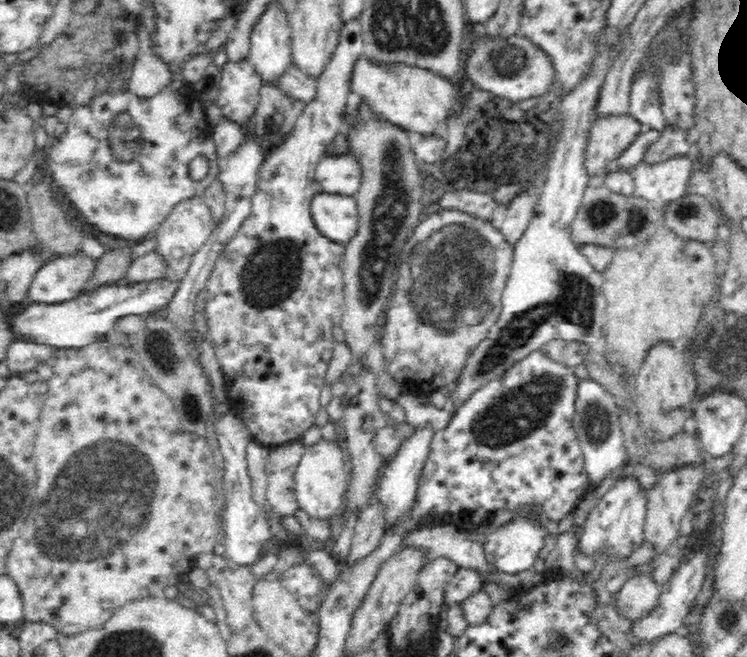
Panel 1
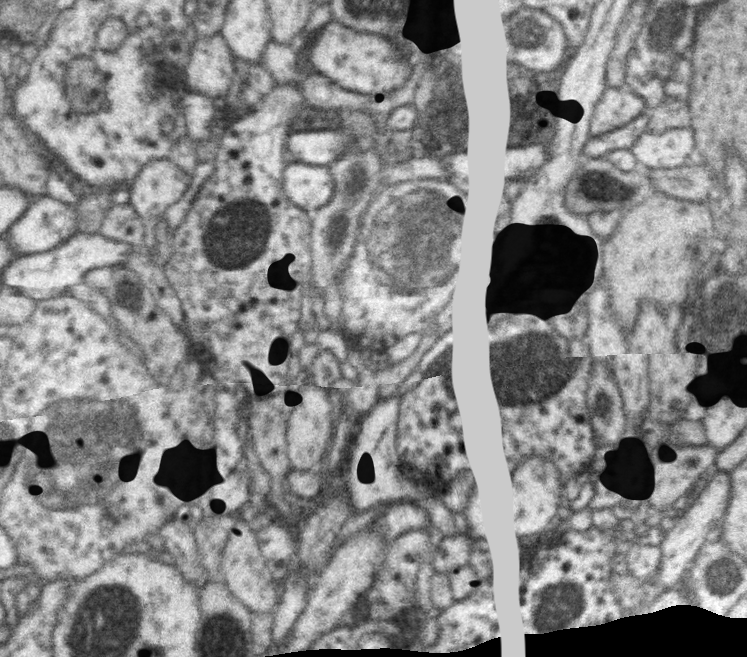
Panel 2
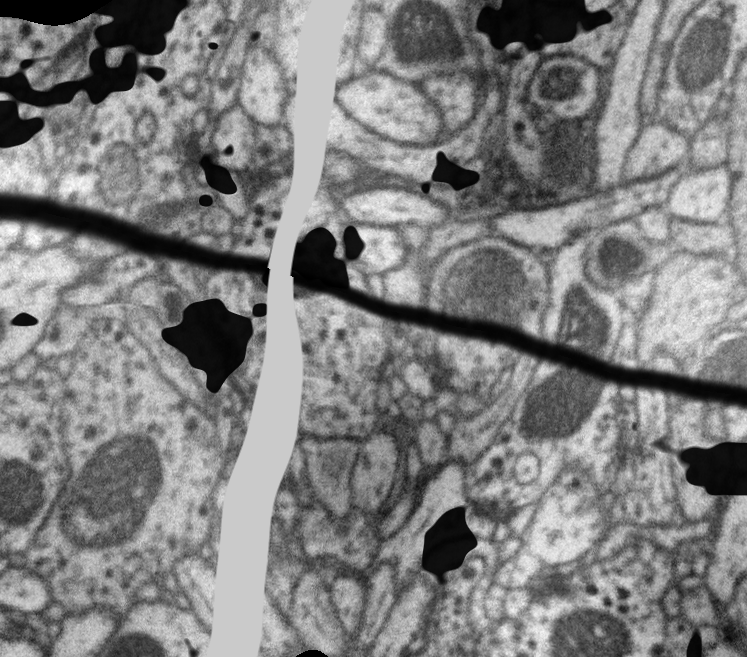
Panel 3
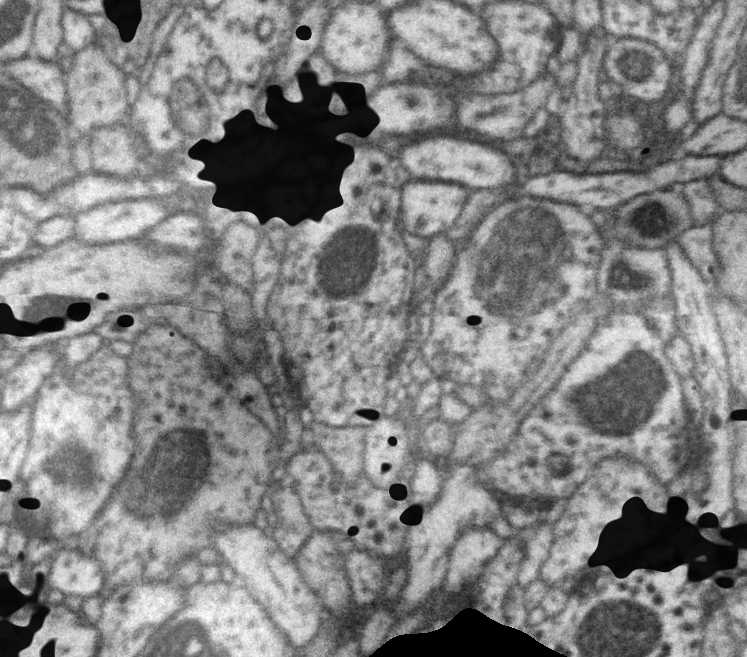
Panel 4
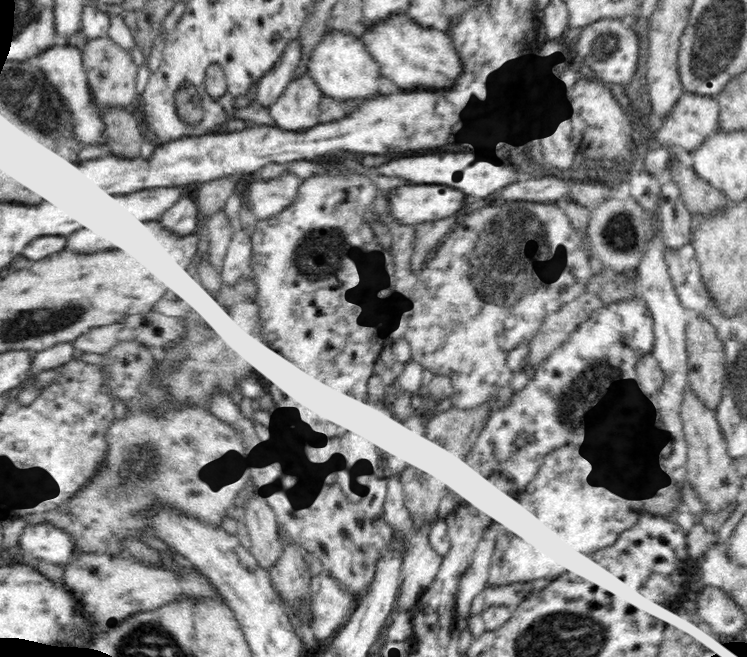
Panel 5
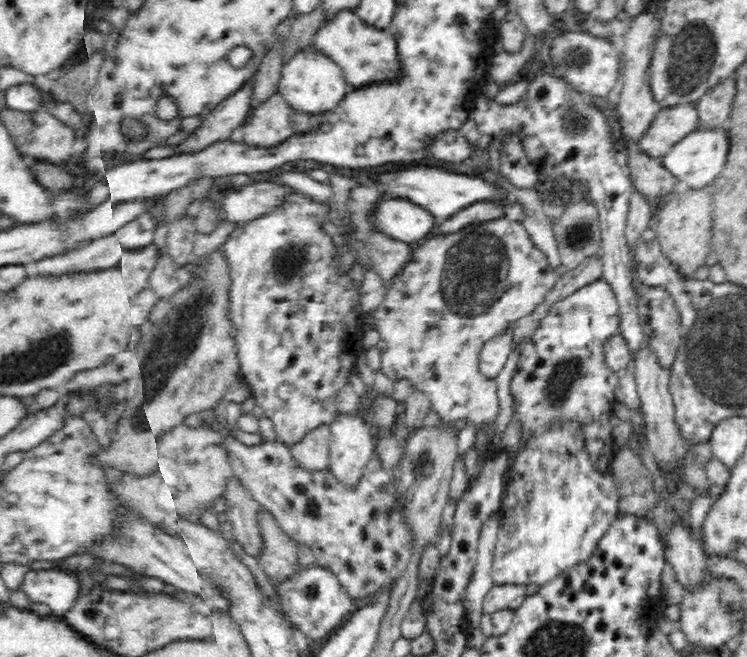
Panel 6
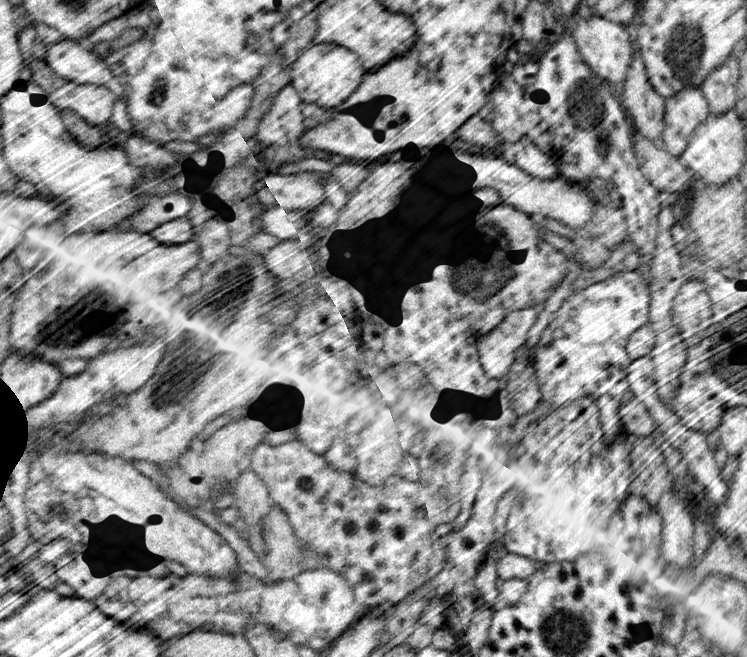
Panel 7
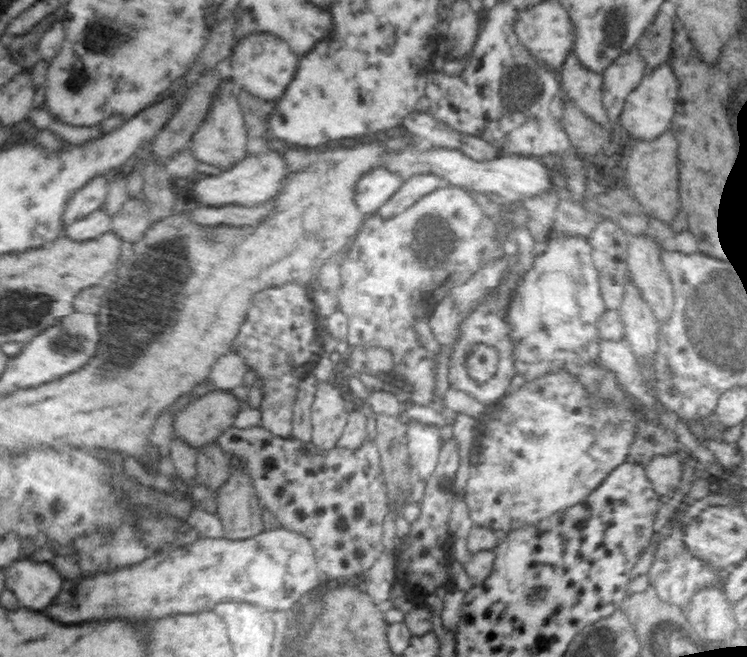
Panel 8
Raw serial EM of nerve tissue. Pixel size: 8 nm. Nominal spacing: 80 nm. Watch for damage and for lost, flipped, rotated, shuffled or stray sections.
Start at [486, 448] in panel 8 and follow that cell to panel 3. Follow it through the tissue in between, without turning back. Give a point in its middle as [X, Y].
[569, 518]

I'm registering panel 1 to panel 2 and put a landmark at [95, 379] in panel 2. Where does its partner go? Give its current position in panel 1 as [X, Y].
[128, 424]

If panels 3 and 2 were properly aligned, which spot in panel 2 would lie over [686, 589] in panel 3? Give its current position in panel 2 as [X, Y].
[644, 549]

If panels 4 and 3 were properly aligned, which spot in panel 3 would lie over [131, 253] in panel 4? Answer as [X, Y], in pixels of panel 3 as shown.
[79, 246]

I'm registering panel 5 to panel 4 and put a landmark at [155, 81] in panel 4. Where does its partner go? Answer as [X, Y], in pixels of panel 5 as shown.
[160, 78]

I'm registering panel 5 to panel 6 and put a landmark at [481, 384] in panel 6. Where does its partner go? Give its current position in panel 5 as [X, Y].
[503, 380]

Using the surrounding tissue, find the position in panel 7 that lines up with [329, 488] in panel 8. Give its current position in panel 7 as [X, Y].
[374, 521]

